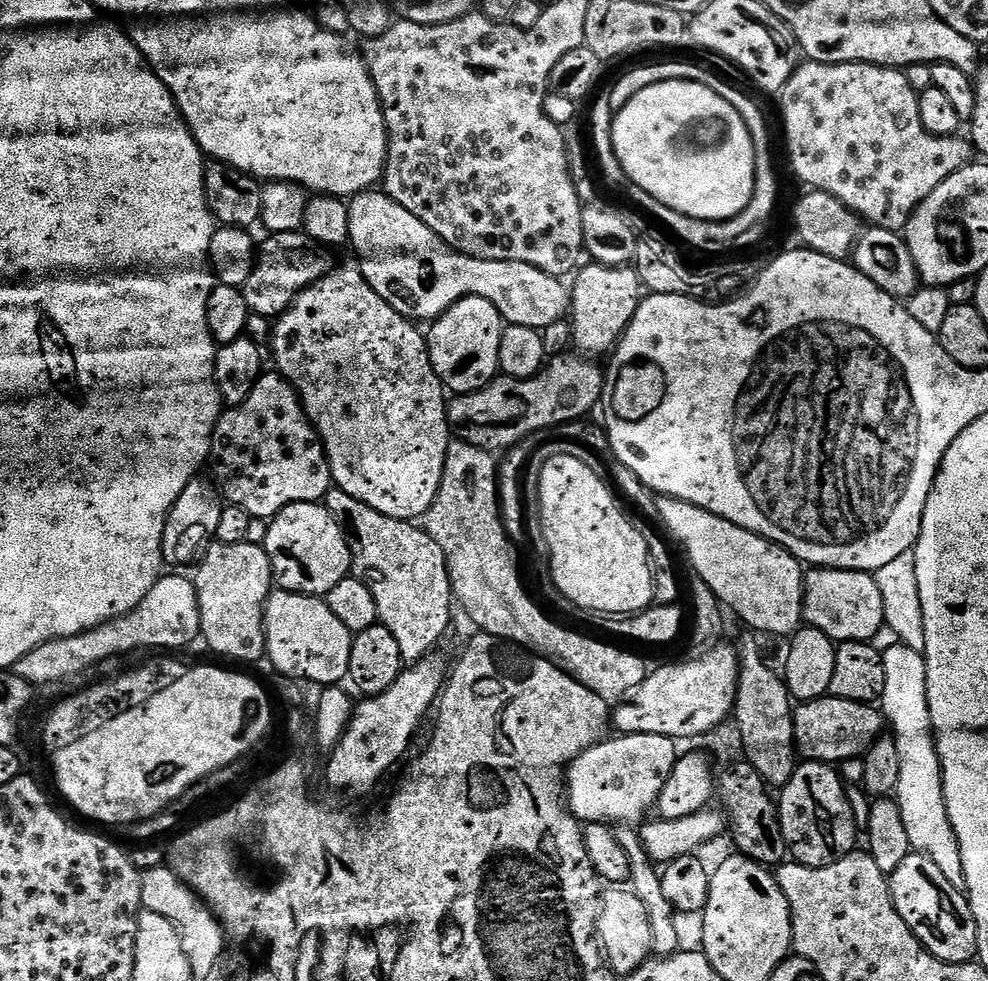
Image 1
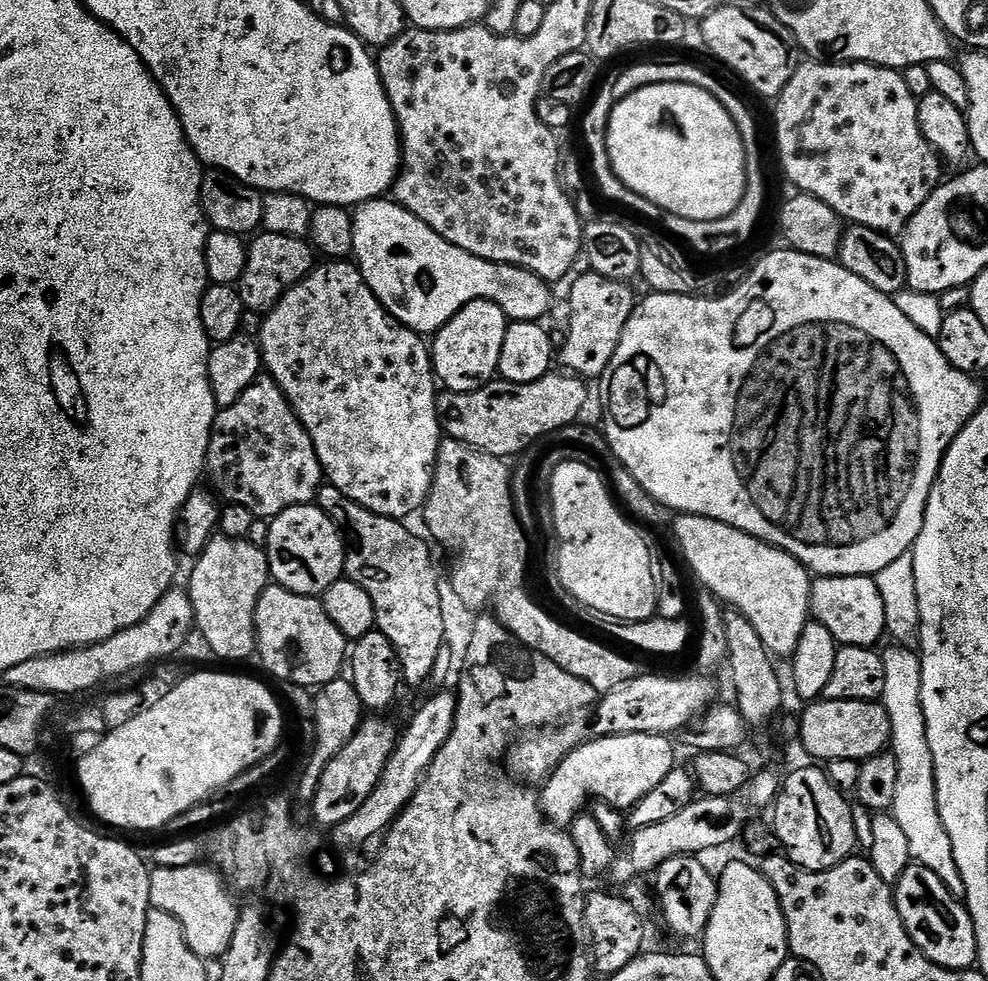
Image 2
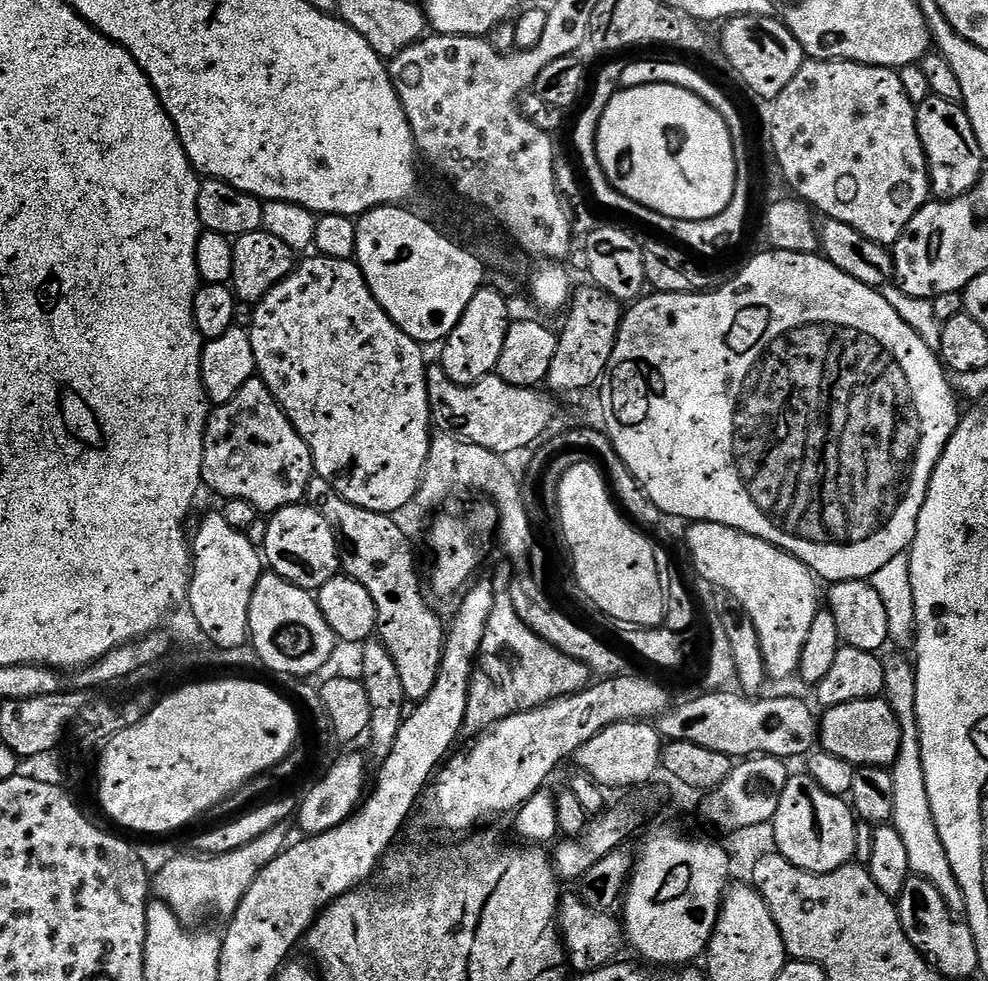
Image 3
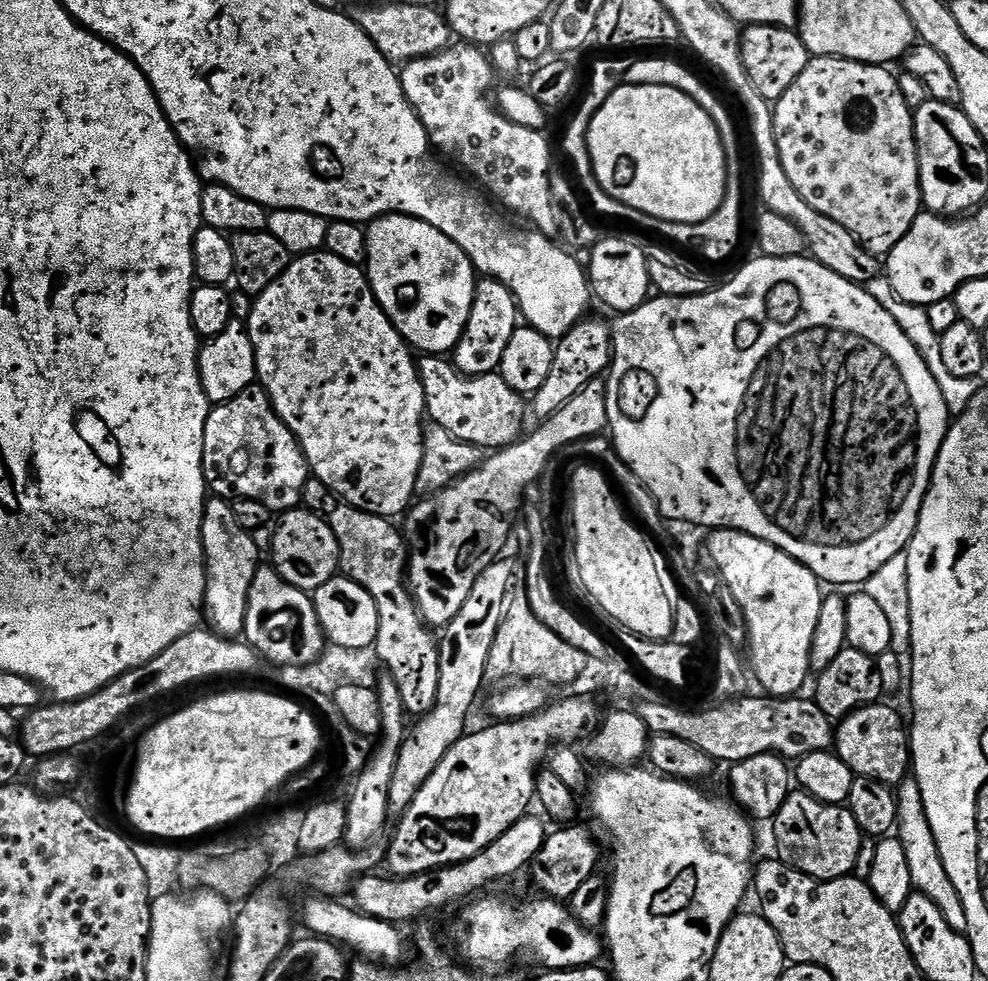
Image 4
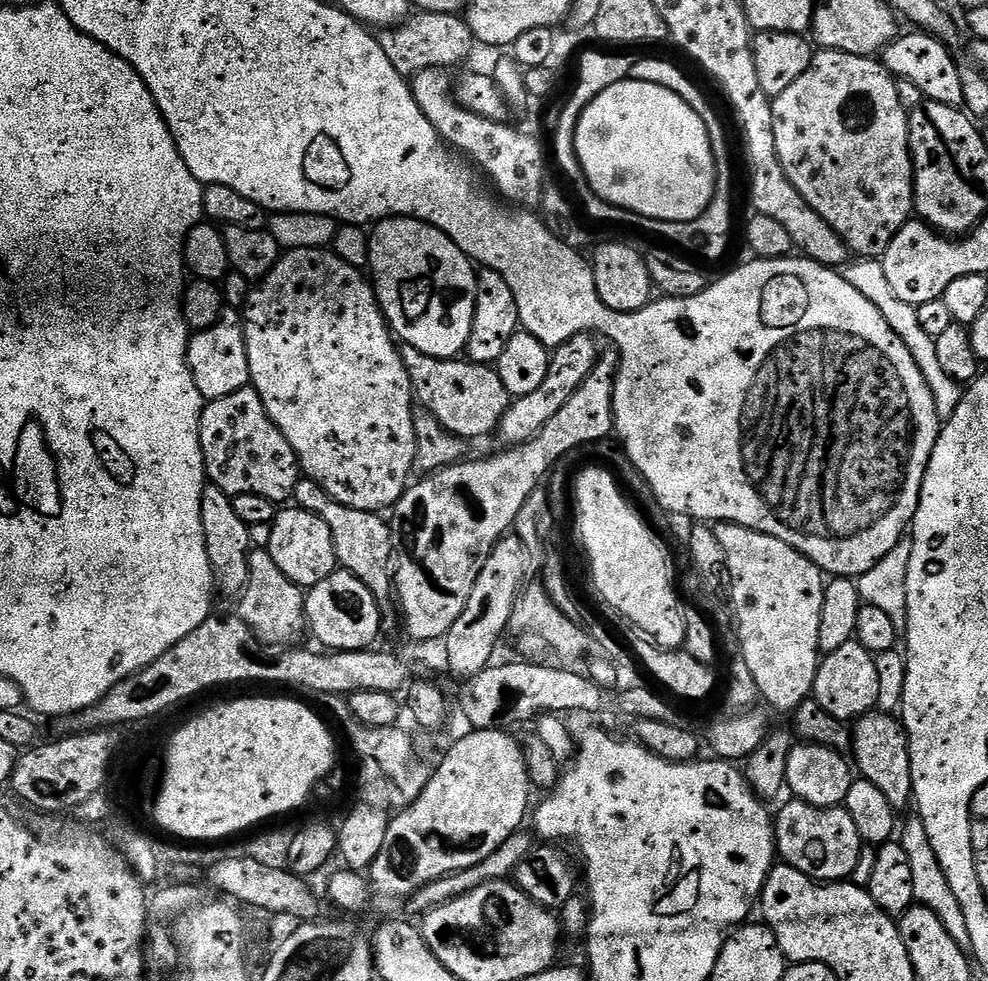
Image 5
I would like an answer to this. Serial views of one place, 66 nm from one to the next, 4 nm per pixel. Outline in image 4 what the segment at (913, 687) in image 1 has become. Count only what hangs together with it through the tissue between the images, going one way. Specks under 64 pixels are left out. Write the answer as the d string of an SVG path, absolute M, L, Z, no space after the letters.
M915 778L903 780L895 794L898 814L894 832L902 842L902 850L906 850L913 889L930 898L930 902L942 910L942 918L946 918L954 931L967 933L966 910L958 890L954 890L954 882L950 882L950 874L946 874L946 866L942 866L942 854L938 854L938 842L934 842L934 830L930 830L930 818L926 818L926 806L922 806L922 790L918 790L918 782Z

